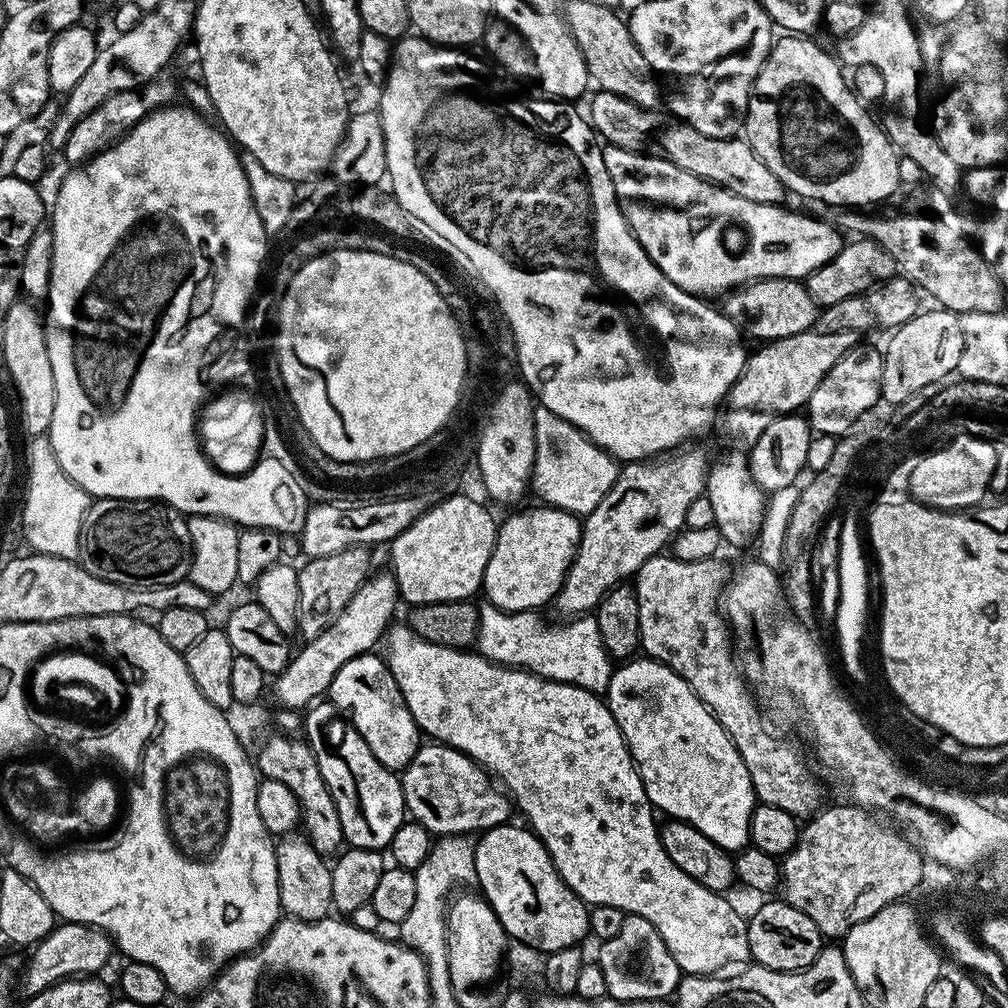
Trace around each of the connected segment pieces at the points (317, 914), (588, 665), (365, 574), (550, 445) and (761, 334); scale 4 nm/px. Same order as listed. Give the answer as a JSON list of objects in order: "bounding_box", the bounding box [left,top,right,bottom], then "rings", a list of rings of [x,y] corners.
[{"bounding_box":[275,830,333,920],"rings":[[[293,830],[287,836],[275,841],[276,861],[278,862],[278,894],[280,907],[285,917],[294,920],[329,919],[333,911],[330,878],[332,870],[329,861],[318,850],[314,850],[312,841],[299,831]]]},{"bounding_box":[475,602,614,694],"rings":[[[487,602],[481,603],[479,609],[480,629],[475,643],[479,655],[496,664],[523,668],[543,680],[577,684],[597,694],[607,693],[614,661],[604,648],[595,618],[572,618],[560,622],[564,624],[547,624],[536,617],[539,615],[535,611],[504,612]]]},{"bounding_box":[298,547,372,638],"rings":[[[367,547],[347,548],[338,554],[318,556],[307,561],[305,568],[299,569],[298,590],[300,591],[300,607],[298,609],[298,632],[304,638],[322,634],[346,610],[350,598],[364,585],[370,575],[368,567],[372,564],[372,556]]]},{"bounding_box":[530,406,617,518],"rings":[[[542,406],[537,407],[534,414],[534,446],[530,488],[544,499],[541,501],[545,505],[583,518],[596,509],[598,502],[602,502],[602,498],[614,486],[617,461],[603,452],[584,432],[579,432],[573,424]]]},{"bounding_box":[722,276,818,342],"rings":[[[774,276],[771,280],[754,280],[750,284],[733,288],[723,297],[722,311],[736,323],[737,328],[745,337],[753,336],[756,342],[767,342],[778,338],[790,338],[790,334],[802,334],[815,325],[818,315],[818,305],[813,296],[808,293],[808,287],[799,280],[784,280]]]}]

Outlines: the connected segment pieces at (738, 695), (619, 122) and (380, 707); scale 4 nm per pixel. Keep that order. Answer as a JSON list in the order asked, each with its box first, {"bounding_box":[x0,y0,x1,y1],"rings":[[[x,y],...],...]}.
[{"bounding_box":[634,554,816,808],"rings":[[[671,554],[652,556],[634,577],[640,646],[651,659],[677,672],[712,711],[734,742],[742,762],[746,762],[757,801],[783,808],[787,796],[804,796],[814,791],[816,784],[800,780],[804,776],[803,758],[771,736],[737,661],[732,661],[734,644],[720,605],[729,580],[730,568],[720,558],[686,562]]]},{"bounding_box":[586,90,786,205],"rings":[[[596,90],[593,93],[586,119],[597,137],[601,141],[608,140],[604,142],[611,147],[660,156],[698,178],[709,180],[727,192],[738,194],[738,198],[750,198],[750,202],[778,205],[785,203],[786,189],[783,182],[774,174],[774,170],[770,170],[770,166],[766,166],[766,162],[762,162],[762,158],[758,158],[747,139],[710,138],[694,130],[694,126],[685,124],[683,120],[677,120],[663,111],[643,108],[613,92]]]},{"bounding_box":[331,654,422,770],"rings":[[[369,654],[346,662],[346,666],[334,674],[331,696],[331,703],[346,714],[382,766],[402,770],[416,757],[416,750],[422,744],[422,733],[402,698],[402,690],[398,690],[398,682],[394,682],[394,674],[381,657],[379,660],[376,654]]]}]

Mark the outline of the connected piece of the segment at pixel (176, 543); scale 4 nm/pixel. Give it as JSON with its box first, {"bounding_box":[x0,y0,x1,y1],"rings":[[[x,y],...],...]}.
{"bounding_box":[79,500,192,588],"rings":[[[105,500],[89,503],[80,531],[79,563],[91,576],[122,586],[161,588],[187,577],[192,568],[192,539],[187,519],[159,500]]]}

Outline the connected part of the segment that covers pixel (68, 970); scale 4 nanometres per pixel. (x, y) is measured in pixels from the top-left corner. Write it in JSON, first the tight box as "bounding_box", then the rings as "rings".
{"bounding_box":[18,923,114,997],"rings":[[[57,923],[51,934],[31,949],[30,955],[32,957],[29,958],[28,965],[24,968],[24,973],[21,976],[19,973],[18,976],[19,991],[21,988],[25,997],[37,996],[42,990],[51,988],[53,984],[65,978],[95,977],[107,966],[112,952],[114,953],[114,941],[107,932],[103,932],[100,928],[95,928],[89,924]]]}

